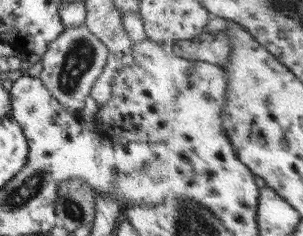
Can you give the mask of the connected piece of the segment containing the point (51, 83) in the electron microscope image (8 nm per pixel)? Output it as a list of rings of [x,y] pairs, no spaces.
[[[84,23],[74,27],[63,27],[59,36],[47,45],[46,51],[40,57],[41,71],[38,79],[65,110],[78,116],[83,108],[83,98],[88,95],[93,81],[102,71],[106,56],[106,46]]]

